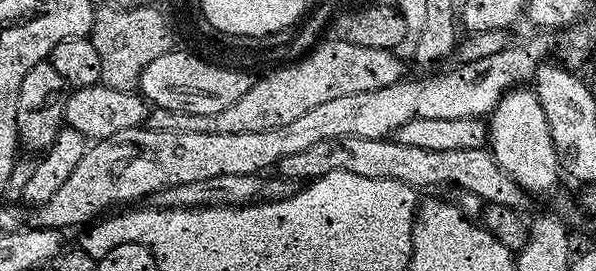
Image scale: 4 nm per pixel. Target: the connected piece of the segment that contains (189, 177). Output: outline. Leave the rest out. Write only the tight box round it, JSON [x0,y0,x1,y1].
[30,46,540,229]

